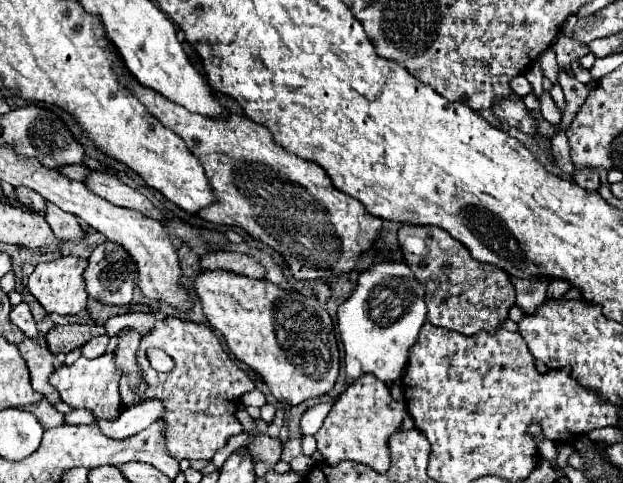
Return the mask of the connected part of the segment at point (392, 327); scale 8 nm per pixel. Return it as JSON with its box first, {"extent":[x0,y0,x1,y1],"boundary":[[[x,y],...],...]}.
{"extent":[338,261,428,383],"boundary":[[[380,261],[358,275],[354,291],[338,307],[340,339],[346,353],[346,381],[354,381],[362,373],[374,373],[384,383],[400,381],[408,349],[426,323],[428,309],[424,295],[426,285],[402,261]]]}

